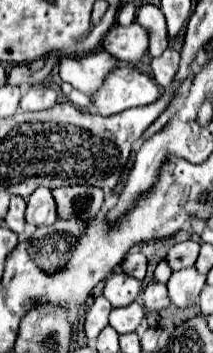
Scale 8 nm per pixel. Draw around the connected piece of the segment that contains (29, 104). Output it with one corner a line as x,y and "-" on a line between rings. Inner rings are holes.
39,85
39,89
29,89
21,97
21,109
23,111
43,111
57,103
57,93
51,87

